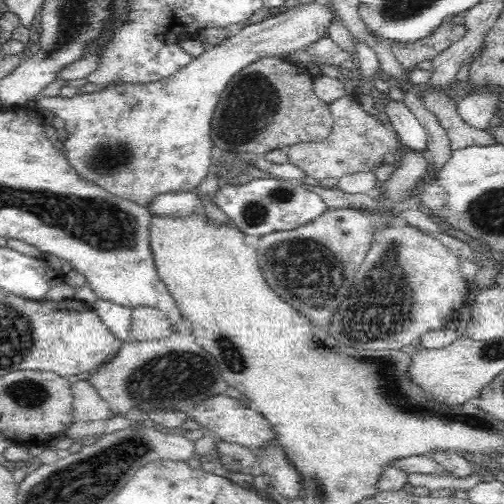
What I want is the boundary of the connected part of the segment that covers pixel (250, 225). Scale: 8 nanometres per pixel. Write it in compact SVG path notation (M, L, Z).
M279 177L257 178L238 187L227 185L216 192L214 201L244 234L260 237L300 228L328 208L320 195Z

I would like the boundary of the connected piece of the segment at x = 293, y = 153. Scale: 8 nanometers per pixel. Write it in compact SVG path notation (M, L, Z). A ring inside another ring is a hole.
M348 95L335 100L329 104L329 109L333 116L333 128L328 136L320 140L296 142L287 147L290 161L307 170L308 180L314 178L322 183L333 183L346 174L374 172L374 166L382 164L387 151L397 155L400 148L397 134L389 126L378 122L376 114L366 113L357 98Z

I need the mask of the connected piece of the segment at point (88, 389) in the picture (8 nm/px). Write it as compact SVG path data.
M77 381L71 384L73 394L72 408L70 408L70 422L92 422L104 420L113 414L107 402L100 398L94 387L88 381Z

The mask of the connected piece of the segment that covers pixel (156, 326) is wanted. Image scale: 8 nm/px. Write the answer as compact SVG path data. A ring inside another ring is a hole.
M134 306L130 312L128 334L134 341L164 338L171 333L170 322L167 316L150 306Z

